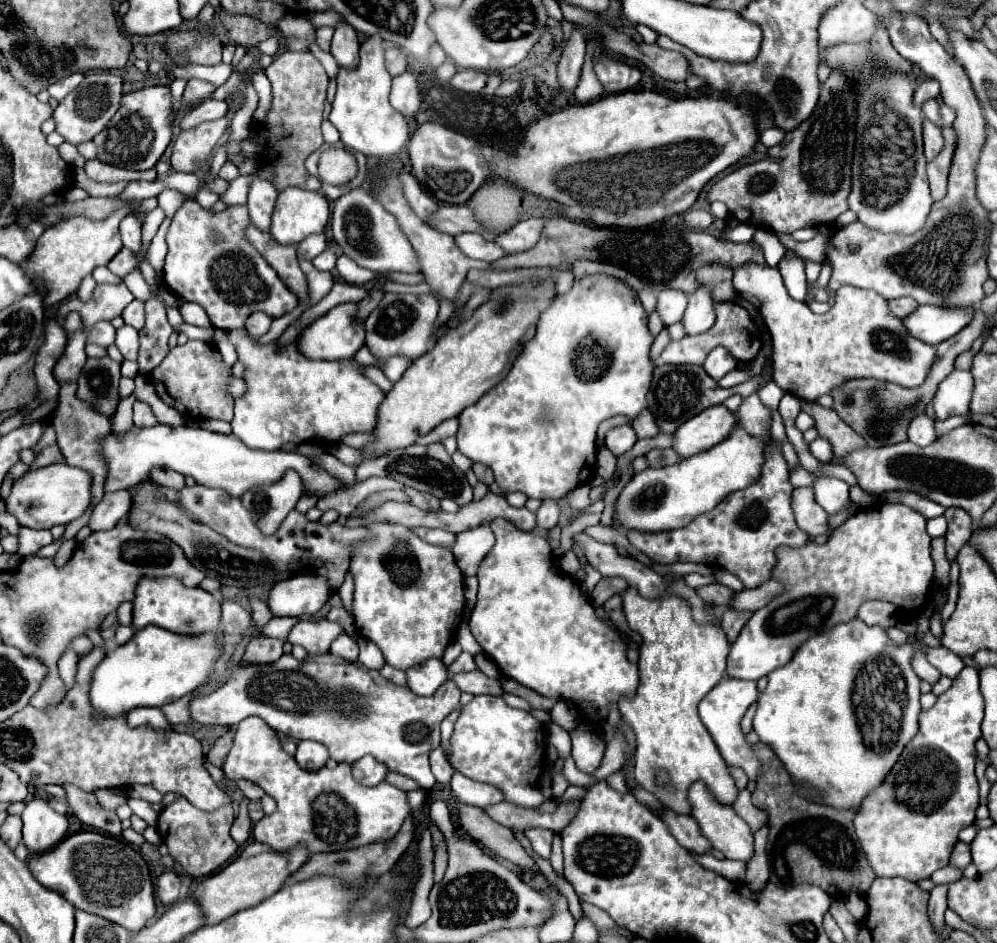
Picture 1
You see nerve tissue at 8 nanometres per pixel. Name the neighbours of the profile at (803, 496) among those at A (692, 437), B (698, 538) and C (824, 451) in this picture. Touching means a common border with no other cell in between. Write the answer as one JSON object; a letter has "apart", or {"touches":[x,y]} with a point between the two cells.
{"A":"apart","B":{"touches":[794,516]},"C":"apart"}

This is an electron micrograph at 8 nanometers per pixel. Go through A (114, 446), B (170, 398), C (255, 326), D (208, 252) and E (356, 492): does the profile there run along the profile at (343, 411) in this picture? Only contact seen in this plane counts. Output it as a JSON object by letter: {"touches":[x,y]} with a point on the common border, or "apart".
{"A":{"touches":[253,448]},"B":{"touches":[232,410]},"C":{"touches":[248,332]},"D":{"touches":[235,328]},"E":"apart"}

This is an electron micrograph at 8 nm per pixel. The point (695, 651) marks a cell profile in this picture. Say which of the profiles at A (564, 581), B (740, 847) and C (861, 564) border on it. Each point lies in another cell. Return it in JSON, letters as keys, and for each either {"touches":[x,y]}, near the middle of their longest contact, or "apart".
{"A":{"touches":[636,688]},"B":{"touches":[708,791]},"C":{"touches":[726,659]}}

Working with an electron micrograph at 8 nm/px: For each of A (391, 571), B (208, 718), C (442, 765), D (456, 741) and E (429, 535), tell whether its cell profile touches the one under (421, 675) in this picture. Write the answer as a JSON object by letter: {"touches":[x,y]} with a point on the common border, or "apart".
{"A":{"touches":[423,661]},"B":{"touches":[426,695]},"C":"apart","D":"apart","E":"apart"}

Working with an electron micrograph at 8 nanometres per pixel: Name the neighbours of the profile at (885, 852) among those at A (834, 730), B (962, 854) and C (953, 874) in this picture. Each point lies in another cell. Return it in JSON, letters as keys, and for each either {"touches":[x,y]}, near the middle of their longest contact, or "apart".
{"A":{"touches":[894,764]},"B":{"touches":[951,851]},"C":{"touches":[939,869]}}

